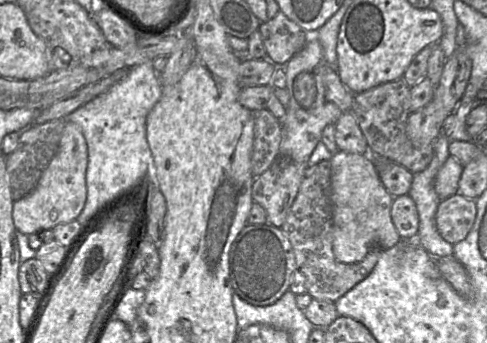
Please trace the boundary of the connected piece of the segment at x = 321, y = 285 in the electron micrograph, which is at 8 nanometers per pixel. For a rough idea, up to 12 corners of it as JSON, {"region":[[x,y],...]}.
{"region":[[330,161],[305,169],[281,230],[288,290],[336,302],[384,251],[336,261]]}

